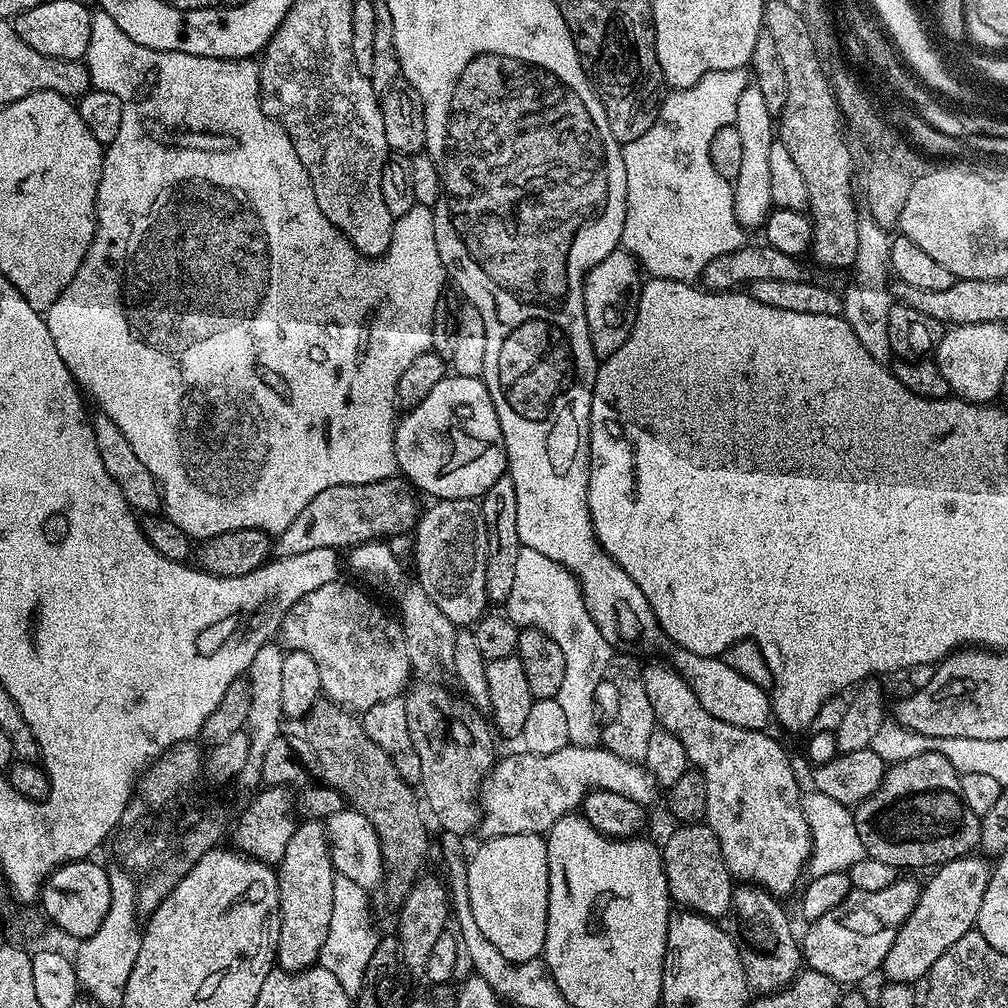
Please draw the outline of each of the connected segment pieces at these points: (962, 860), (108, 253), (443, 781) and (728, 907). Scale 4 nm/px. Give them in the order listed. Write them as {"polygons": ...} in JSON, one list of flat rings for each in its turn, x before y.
{"polygons":[[[969,854,939,865,931,873,933,876,923,881,918,902,914,910,910,910,906,922,902,922,884,959,882,976,885,981,911,985,915,985,916,980,923,981,934,962,938,962,938,958,942,958,962,934,976,928,978,910,982,910,982,898,992,877,992,869,993,865,983,855]],[[96,10,92,12,92,25,90,26,90,46,86,57,89,78,92,88,110,90,122,98,122,126,118,129,114,142,110,142,104,149,104,165,102,166,102,178,96,195,96,233,90,242,90,250,86,258,82,258,82,266,78,266,78,274,70,278,70,286,58,294,58,302,50,306,46,313,50,338,54,338,54,346,58,346,58,354,62,354,62,362,70,370,77,384,86,393,87,399,97,404,99,411,126,434,134,454,138,454,140,461,150,470,162,493,162,512,168,517,174,526,182,526,186,534,193,541,209,540,218,534,226,534,230,530,246,530,257,528,269,534,279,534,285,524,302,514,302,509,310,498,322,494,322,490,330,490,332,484,346,486,347,484,369,484,378,482,381,478,389,475,390,462,395,461,394,438,396,437,396,421,398,419,398,405,396,403,396,380,402,378,402,370,410,367,412,357,420,351,432,347,432,323,434,322,434,306,438,306,438,298,446,287,446,273,442,266,442,258,438,254,438,242,434,238,433,209,423,208,416,203,413,208,406,210,406,214,395,217,392,225,392,237,390,246,384,251,383,256,375,258,363,256,363,254,349,242,344,235,337,230,318,210,318,198,314,198,314,186,310,174,306,174,306,166,302,166,302,158,298,158,298,150,294,150,294,142,286,134,286,130,277,120,270,118,262,110,260,105,260,66,255,59,247,60,223,60,222,58,210,58,199,56,189,52,163,52,162,50,150,50,150,46,138,46,134,38,126,38,122,30,110,18,110,14]],[[416,682,407,689,404,701,410,739,414,741,414,750,418,750,418,762,422,762,422,778,418,788,422,793,423,803,429,813,432,811,436,815,436,820,444,827,445,833,464,838,467,837,467,832,477,831,480,823,480,787,488,777,492,765,496,763,498,751,496,752,497,737,485,715,467,699,457,696,451,696,440,682]],[[707,822,676,826,668,841,662,844,662,855,669,897,675,903,677,900,680,908,688,908,715,921,732,912,734,878,722,858,722,846,718,846,718,838]]]}

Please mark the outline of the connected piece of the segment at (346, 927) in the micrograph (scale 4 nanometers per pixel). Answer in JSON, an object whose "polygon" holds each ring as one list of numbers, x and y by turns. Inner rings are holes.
{"polygon":[[338,875,334,878,334,910,330,910,330,930,326,930,318,964,338,978,342,990,350,997,355,997,365,985,366,966,370,964,370,954,374,954,378,939,378,931,372,925,372,912,368,909,368,896,365,888,351,878]]}

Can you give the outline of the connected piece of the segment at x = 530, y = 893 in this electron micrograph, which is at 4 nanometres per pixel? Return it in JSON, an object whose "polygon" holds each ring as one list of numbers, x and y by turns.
{"polygon":[[512,834,494,836,483,841,484,845,477,850,476,853,471,853,468,860,468,889,470,890,470,914,474,914,474,922,478,922,478,930,486,938,486,942,490,942,490,946,494,946,494,950,498,950,498,954,502,954,502,958,506,958,512,964,521,964,527,960,535,960,543,953,544,943,546,942,546,922,548,921,548,895,550,894,550,874,548,873,548,842,543,835,536,834]]}

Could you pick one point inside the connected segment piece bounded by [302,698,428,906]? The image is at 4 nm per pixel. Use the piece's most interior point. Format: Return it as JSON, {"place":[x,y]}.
{"place":[352,763]}

